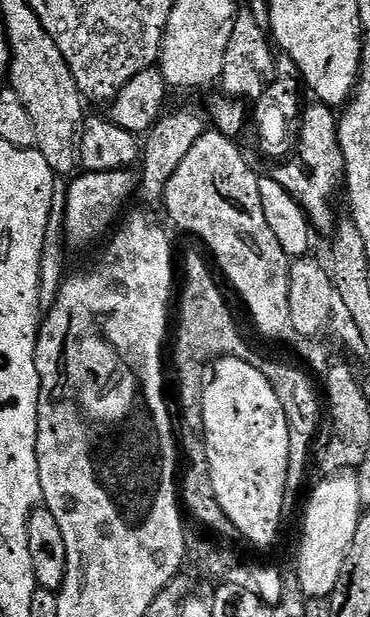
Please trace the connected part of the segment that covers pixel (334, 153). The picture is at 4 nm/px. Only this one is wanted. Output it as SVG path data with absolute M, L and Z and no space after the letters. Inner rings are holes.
M314 102L310 109L308 107L301 113L301 123L304 126L305 137L302 143L300 159L297 163L290 163L278 172L274 179L288 190L296 198L296 202L306 212L311 225L315 229L333 229L336 224L334 216L334 199L338 192L343 191L346 179L346 163L342 147L338 141L339 117L335 109L321 103Z

